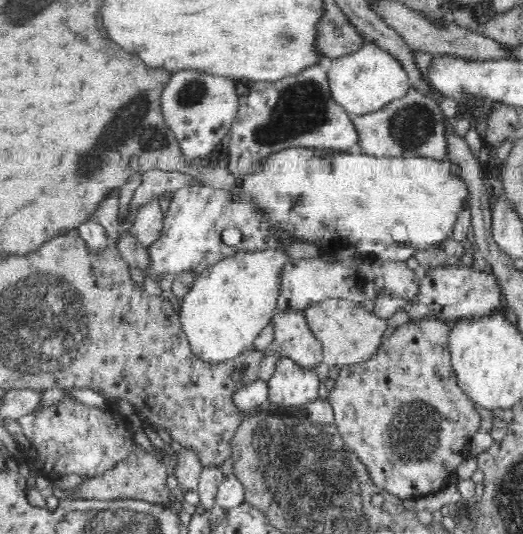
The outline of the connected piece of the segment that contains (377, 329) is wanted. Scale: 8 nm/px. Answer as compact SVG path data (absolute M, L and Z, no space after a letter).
M344 298L314 302L303 312L304 320L323 345L323 360L331 366L350 365L374 356L383 341L388 324L373 312L365 310L361 302Z

